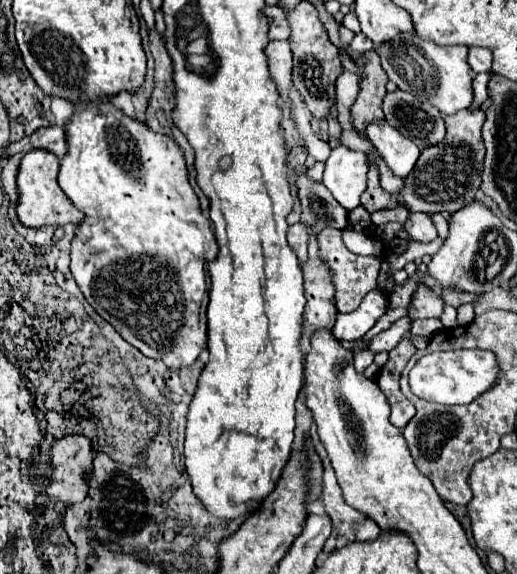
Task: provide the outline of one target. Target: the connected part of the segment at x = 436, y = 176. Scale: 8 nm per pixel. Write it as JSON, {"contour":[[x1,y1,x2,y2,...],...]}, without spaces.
{"contour":[[466,108,452,116,444,116,446,138,438,146,422,150,414,170,404,180,402,198,412,212,442,212,454,214,462,206,468,206,476,200,476,192,482,184,482,162,484,162,484,142,482,142,482,124,486,116,480,108]]}

